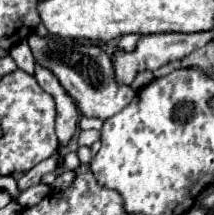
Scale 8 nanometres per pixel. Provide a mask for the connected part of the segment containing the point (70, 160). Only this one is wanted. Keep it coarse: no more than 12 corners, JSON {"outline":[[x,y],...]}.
{"outline":[[68,153],[54,175],[62,175],[64,171],[78,169],[80,159],[76,153]]}

